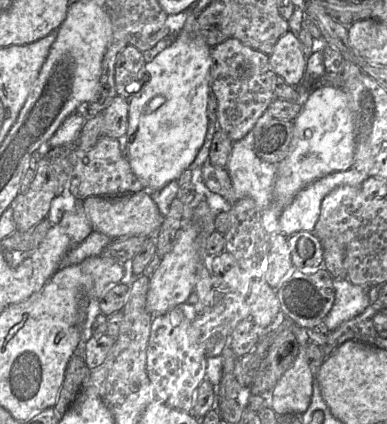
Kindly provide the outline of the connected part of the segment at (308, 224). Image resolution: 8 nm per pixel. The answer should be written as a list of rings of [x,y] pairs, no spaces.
[[[351,168],[326,175],[303,188],[279,217],[280,233],[286,237],[299,232],[314,232],[323,198],[342,185],[360,187],[368,174]]]

